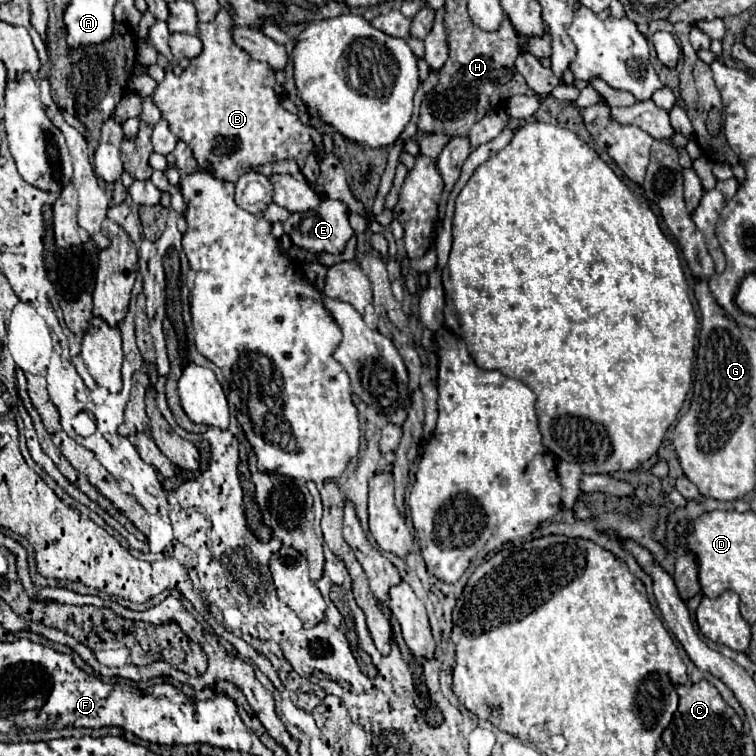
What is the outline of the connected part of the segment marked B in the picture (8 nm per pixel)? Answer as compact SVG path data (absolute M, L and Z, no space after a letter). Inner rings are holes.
M221 10L215 16L215 20L207 24L199 22L197 38L203 42L201 54L189 62L183 74L175 76L173 72L165 72L165 80L153 92L153 102L161 110L161 118L167 120L169 130L175 134L177 140L185 142L191 148L199 164L199 170L211 172L217 180L237 182L241 174L253 170L255 166L283 162L283 160L293 160L301 168L305 164L305 158L313 152L313 148L317 156L323 158L325 148L321 142L321 134L315 128L301 124L301 120L295 114L279 106L279 100L273 92L275 74L271 72L271 66L253 60L245 50L235 46L229 26L233 26L233 22L227 10Z

